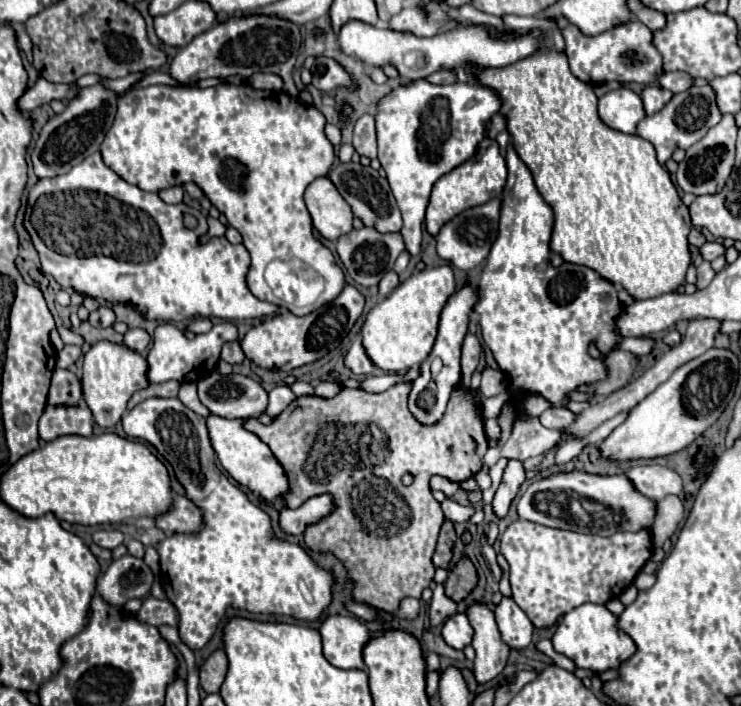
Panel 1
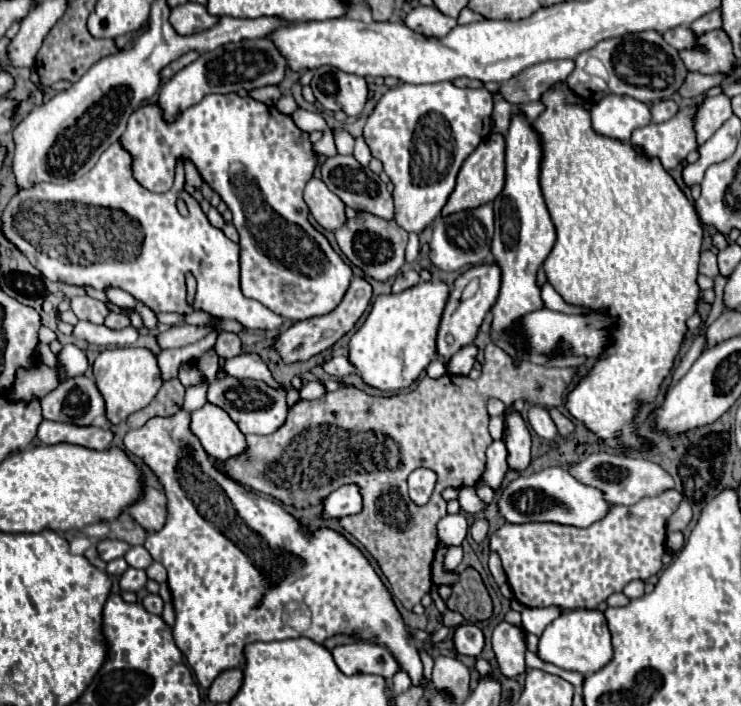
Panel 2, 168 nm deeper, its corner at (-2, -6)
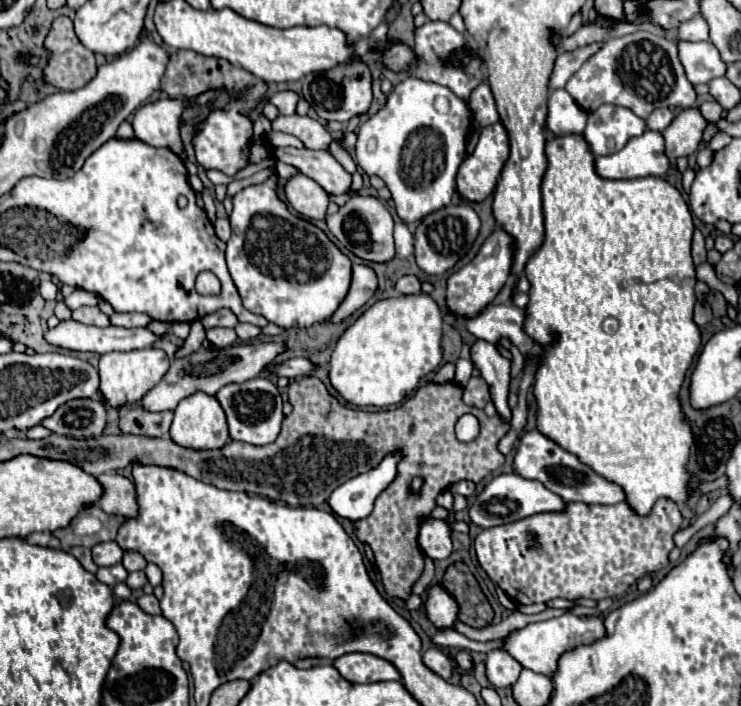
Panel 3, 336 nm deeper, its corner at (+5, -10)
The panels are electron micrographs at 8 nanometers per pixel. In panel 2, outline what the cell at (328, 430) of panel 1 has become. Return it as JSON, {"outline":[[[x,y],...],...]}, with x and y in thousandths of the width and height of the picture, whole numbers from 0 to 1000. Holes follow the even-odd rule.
{"outline":[[[660,487],[655,493],[655,513],[649,533],[636,538],[630,533],[601,530],[592,538],[568,533],[557,552],[541,552],[530,561],[498,561],[482,550],[460,550],[441,555],[433,567],[404,567],[390,578],[385,601],[366,618],[336,615],[333,618],[333,646],[317,654],[306,654],[306,669],[314,680],[323,680],[341,694],[368,703],[382,714],[393,714],[398,722],[414,720],[425,711],[425,703],[441,703],[441,697],[455,694],[463,686],[482,686],[490,694],[490,722],[479,731],[468,731],[457,742],[468,756],[474,756],[490,776],[506,790],[517,816],[528,827],[530,847],[541,853],[549,867],[582,839],[582,796],[590,776],[590,739],[603,728],[603,711],[595,705],[601,691],[641,688],[655,669],[655,637],[665,626],[657,606],[657,567],[673,561],[673,567],[700,567],[717,561],[717,552],[741,552],[741,578],[760,578],[762,561],[779,544],[779,530],[789,507],[760,507],[749,518],[727,518],[719,513],[703,513],[700,521],[692,518],[690,507]],[[760,516],[773,516],[773,521],[760,521]],[[757,518],[757,524],[754,524]],[[765,527],[765,530],[762,530]],[[765,533],[765,535],[762,535]],[[771,538],[771,541],[765,541]],[[528,626],[533,629],[533,649],[528,646]],[[560,663],[579,663],[590,671],[590,686],[582,708],[574,717],[563,717],[549,697],[549,674]]]}

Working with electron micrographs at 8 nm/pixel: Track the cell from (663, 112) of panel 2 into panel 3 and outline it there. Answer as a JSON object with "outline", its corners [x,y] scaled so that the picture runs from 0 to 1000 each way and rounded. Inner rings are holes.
{"outline":[[[888,153],[888,156],[883,156],[883,159],[874,164],[874,170],[872,170],[874,184],[893,187],[893,184],[907,173],[907,167],[910,167],[910,161],[904,159],[904,153]]]}

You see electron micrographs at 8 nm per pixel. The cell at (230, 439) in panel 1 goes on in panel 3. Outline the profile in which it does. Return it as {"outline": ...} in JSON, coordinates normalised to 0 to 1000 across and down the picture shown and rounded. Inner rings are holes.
{"outline":[[[265,555],[254,564],[248,564],[238,581],[235,581],[235,595],[229,606],[229,620],[248,632],[248,635],[262,635],[262,637],[286,637],[286,635],[300,635],[310,618],[308,618],[308,601],[305,601],[305,586],[297,575],[297,569],[275,555]]]}

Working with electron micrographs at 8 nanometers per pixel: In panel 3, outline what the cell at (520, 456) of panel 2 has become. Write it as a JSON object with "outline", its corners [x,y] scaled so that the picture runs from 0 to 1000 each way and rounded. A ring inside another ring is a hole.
{"outline":[[[642,482],[634,490],[634,507],[640,518],[648,524],[650,535],[659,541],[664,555],[664,569],[669,572],[672,586],[686,598],[691,584],[686,578],[686,544],[688,544],[688,510],[680,507],[669,487]]]}

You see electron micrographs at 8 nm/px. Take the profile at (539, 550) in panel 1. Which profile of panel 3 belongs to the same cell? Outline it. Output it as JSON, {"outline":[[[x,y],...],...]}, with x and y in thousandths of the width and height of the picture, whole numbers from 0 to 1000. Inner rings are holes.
{"outline":[[[888,708],[885,717],[880,720],[880,725],[874,731],[861,731],[853,725],[853,720],[845,711],[834,711],[826,717],[794,717],[788,711],[769,711],[764,714],[767,722],[758,722],[756,728],[718,728],[713,734],[680,742],[680,745],[667,745],[667,748],[656,748],[650,751],[642,765],[640,765],[640,776],[642,776],[642,788],[648,802],[656,807],[656,813],[661,816],[661,822],[677,833],[694,853],[699,856],[721,856],[721,853],[740,853],[745,847],[764,847],[764,850],[775,850],[775,847],[796,847],[796,850],[812,850],[812,847],[826,847],[826,844],[837,844],[842,841],[853,827],[858,827],[864,819],[869,819],[877,810],[888,810],[893,805],[899,805],[904,799],[901,785],[910,776],[910,756],[918,751],[920,745],[920,731],[915,722],[915,714],[904,711],[904,708]]]}

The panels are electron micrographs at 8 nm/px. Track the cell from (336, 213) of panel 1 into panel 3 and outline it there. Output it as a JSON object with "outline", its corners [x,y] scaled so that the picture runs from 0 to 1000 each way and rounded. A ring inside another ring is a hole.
{"outline":[[[405,244],[397,246],[394,252],[386,255],[383,275],[386,275],[386,283],[391,286],[391,292],[399,300],[405,300],[408,306],[413,306],[418,312],[432,312],[440,306],[443,275],[432,261],[421,258],[421,252],[416,252]]]}

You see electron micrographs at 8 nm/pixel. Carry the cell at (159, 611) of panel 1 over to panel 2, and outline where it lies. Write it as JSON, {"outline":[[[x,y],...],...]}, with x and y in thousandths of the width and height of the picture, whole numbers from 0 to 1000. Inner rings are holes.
{"outline":[[[201,841],[201,844],[193,850],[193,858],[196,858],[198,867],[204,867],[204,870],[209,870],[209,873],[217,873],[217,867],[220,867],[220,850],[217,850],[217,844],[212,844],[212,841]]]}

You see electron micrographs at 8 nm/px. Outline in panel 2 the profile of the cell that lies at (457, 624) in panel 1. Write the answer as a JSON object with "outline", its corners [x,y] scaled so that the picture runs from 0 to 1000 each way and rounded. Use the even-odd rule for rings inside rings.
{"outline":[[[622,884],[614,890],[611,912],[619,926],[646,929],[652,921],[652,895],[641,884]]]}

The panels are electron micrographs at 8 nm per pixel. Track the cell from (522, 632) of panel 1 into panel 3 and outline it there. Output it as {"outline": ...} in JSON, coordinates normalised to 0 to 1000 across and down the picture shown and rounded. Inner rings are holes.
{"outline":[[[664,921],[656,932],[656,958],[667,972],[691,972],[704,943],[680,921]]]}

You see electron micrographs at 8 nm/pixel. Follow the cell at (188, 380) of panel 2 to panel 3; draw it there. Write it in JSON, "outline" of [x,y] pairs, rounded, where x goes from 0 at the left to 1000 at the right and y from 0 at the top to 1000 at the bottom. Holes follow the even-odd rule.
{"outline":[[[194,493],[194,496],[178,496],[178,499],[148,499],[135,507],[135,552],[143,564],[143,572],[148,578],[159,578],[165,572],[186,569],[205,547],[216,541],[216,535],[224,530],[229,518],[229,507],[221,496],[213,493]]]}

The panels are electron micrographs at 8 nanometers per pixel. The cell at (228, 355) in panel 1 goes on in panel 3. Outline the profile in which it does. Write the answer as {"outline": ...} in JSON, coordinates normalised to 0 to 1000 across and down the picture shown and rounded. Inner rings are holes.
{"outline":[[[291,462],[291,465],[278,467],[278,479],[281,479],[289,490],[294,490],[294,493],[305,493],[305,490],[313,490],[321,476],[318,476],[316,465],[297,465],[297,462]]]}

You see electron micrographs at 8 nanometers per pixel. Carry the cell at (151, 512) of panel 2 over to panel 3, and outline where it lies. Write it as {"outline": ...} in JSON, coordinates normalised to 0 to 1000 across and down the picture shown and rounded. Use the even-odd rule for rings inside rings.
{"outline":[[[159,669],[130,674],[138,688],[138,703],[132,705],[132,717],[143,728],[162,728],[167,734],[181,734],[186,725],[184,694],[181,686]]]}

